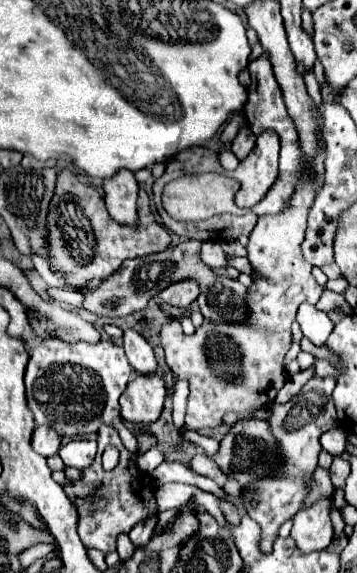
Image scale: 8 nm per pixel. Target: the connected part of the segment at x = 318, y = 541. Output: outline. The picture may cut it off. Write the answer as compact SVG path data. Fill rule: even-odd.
M335 489L329 497L321 497L311 507L301 507L293 517L293 531L291 537L297 541L301 551L321 551L333 539L333 525L331 525L331 507L333 507Z

